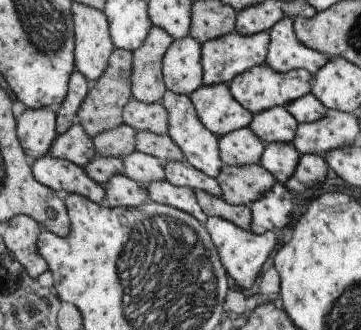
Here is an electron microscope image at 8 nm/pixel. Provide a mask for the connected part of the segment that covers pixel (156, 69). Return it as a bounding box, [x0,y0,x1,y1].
[132,25,174,103]

